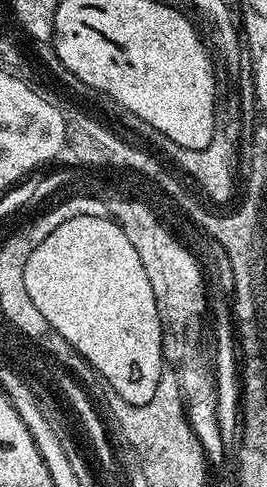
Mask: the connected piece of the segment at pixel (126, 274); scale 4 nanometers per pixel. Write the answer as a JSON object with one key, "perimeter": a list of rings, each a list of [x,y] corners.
{"perimeter":[[[77,216],[71,221],[66,221],[62,226],[56,226],[56,230],[52,230],[52,234],[48,234],[48,238],[44,238],[44,242],[40,242],[40,246],[32,250],[32,254],[24,266],[24,286],[27,287],[28,295],[32,298],[36,310],[47,319],[53,330],[70,344],[71,349],[81,356],[95,373],[99,372],[106,379],[107,386],[126,403],[126,406],[146,405],[149,402],[157,389],[157,384],[161,382],[161,374],[164,369],[162,319],[158,313],[156,298],[152,294],[152,282],[148,282],[148,274],[144,274],[144,262],[140,262],[140,254],[136,254],[136,246],[132,246],[132,242],[128,242],[128,234],[124,234],[120,225],[105,216],[100,218]]]}

